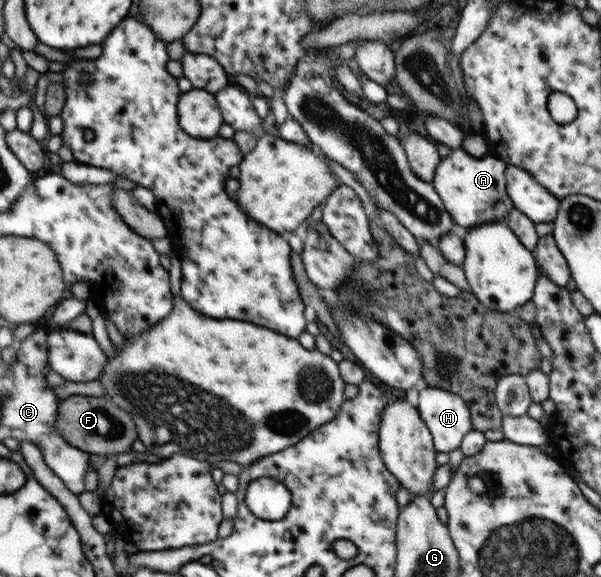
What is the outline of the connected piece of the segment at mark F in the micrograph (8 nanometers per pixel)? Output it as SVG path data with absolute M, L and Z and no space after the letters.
M71 395L62 400L57 408L57 420L55 430L72 447L79 449L89 455L96 454L101 458L124 454L132 450L133 443L138 439L137 427L133 423L127 411L117 407L117 404L109 397L93 397L83 395Z

